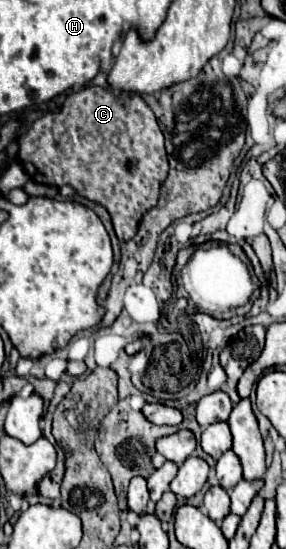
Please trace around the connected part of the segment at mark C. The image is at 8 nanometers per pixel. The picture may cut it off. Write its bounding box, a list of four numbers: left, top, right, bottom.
[18,87,168,241]

